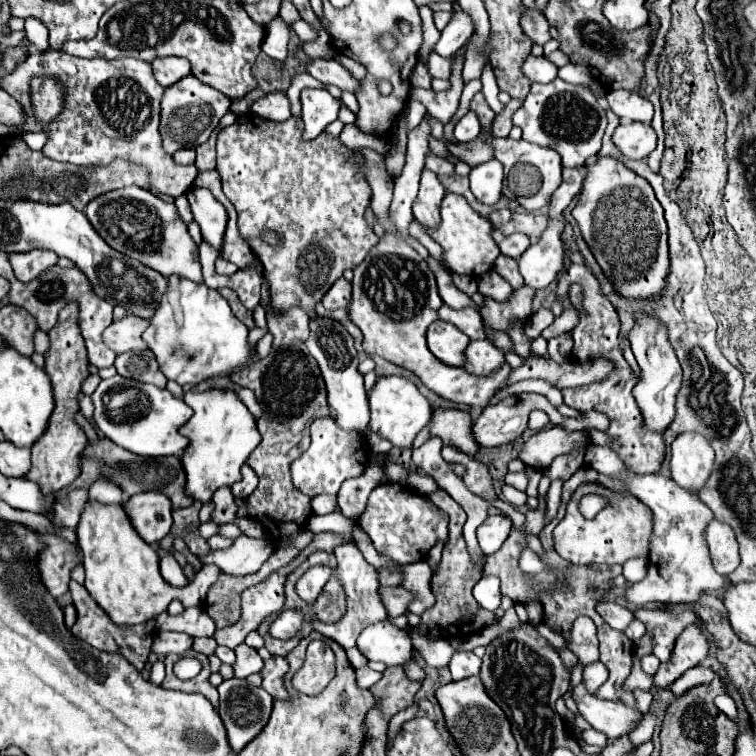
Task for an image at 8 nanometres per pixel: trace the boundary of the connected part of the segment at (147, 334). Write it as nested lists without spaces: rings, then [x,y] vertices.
[[[178,275],[168,277],[168,289],[162,295],[154,317],[150,319],[148,329],[144,331],[144,341],[154,351],[162,373],[178,385],[198,385],[200,381],[216,375],[230,375],[232,371],[244,367],[254,355],[254,347],[248,343],[248,327],[234,317],[228,301],[216,289]]]

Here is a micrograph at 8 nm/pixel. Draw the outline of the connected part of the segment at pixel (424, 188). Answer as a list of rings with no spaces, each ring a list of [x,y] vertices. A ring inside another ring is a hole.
[[[424,169],[422,181],[420,181],[420,191],[412,205],[412,211],[414,211],[414,217],[430,231],[436,229],[440,223],[440,203],[442,203],[444,195],[446,195],[446,191],[444,191],[442,183],[438,181],[436,173]]]

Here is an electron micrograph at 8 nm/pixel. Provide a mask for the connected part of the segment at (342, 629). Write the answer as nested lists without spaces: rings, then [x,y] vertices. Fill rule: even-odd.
[[[338,547],[334,551],[336,559],[338,559],[338,567],[336,571],[332,571],[332,575],[342,583],[344,587],[344,593],[346,593],[346,613],[342,617],[342,621],[336,621],[336,623],[325,624],[319,621],[313,622],[313,628],[315,631],[334,639],[336,643],[339,643],[345,650],[356,646],[356,639],[360,635],[360,631],[370,625],[370,623],[376,623],[380,619],[386,617],[384,613],[384,607],[378,599],[378,573],[376,569],[366,563],[366,559],[362,557],[362,553],[356,549],[356,547]]]

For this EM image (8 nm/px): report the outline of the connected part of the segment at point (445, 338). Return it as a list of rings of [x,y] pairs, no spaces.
[[[438,319],[428,327],[428,347],[446,365],[462,367],[468,343],[470,339],[452,323]]]

